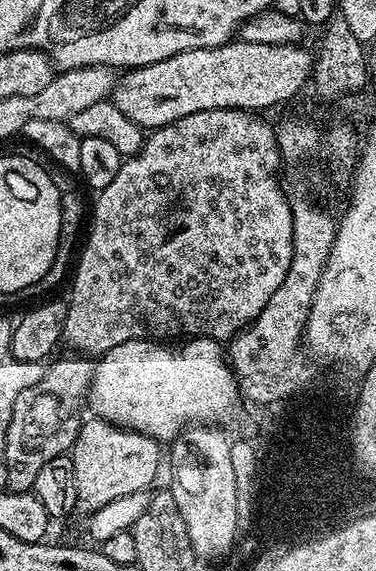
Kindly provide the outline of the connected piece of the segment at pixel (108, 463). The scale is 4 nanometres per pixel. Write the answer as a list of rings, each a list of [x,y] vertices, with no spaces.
[[[92,416],[89,419],[81,425],[70,451],[74,481],[78,487],[76,509],[84,516],[102,508],[102,504],[110,504],[110,500],[118,496],[130,496],[130,492],[151,487],[160,470],[162,450],[161,443],[137,430],[125,430],[104,418]]]

